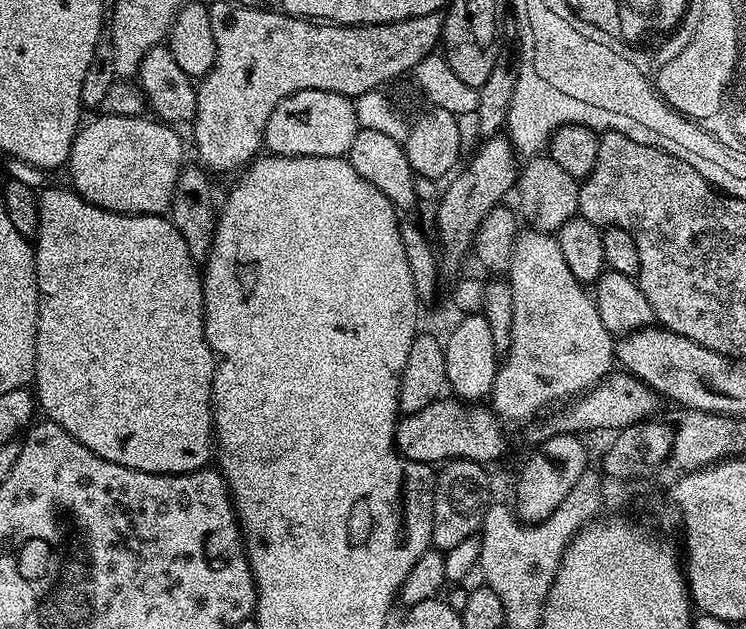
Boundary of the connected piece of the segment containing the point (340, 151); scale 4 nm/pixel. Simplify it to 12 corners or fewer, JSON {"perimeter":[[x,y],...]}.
{"perimeter":[[298,90],[274,106],[274,156],[347,157],[349,97]]}

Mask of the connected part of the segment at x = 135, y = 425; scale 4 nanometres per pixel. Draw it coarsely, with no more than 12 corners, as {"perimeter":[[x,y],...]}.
{"perimeter":[[39,193],[34,395],[118,466],[214,460],[171,219]]}

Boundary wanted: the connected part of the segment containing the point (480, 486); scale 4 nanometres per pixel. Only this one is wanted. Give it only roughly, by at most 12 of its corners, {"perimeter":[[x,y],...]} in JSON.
{"perimeter":[[483,464],[436,472],[432,541],[447,552],[479,533],[490,503]]}

